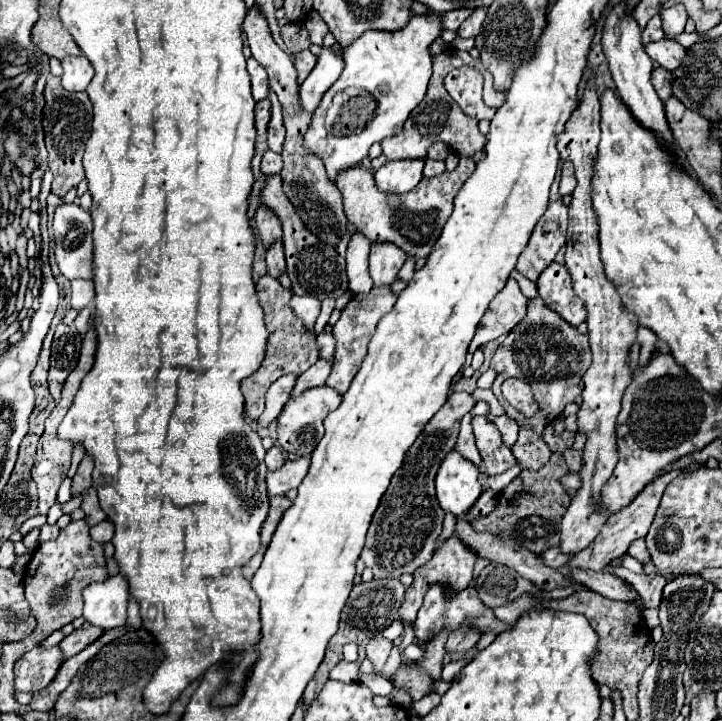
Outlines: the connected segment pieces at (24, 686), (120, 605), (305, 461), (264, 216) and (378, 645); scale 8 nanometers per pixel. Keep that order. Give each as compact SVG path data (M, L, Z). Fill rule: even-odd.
M39 646L23 654L15 664L15 690L17 692L37 692L45 688L57 674L63 654L59 648L41 650Z
M123 574L109 576L103 582L91 582L81 590L81 594L85 600L83 618L89 624L109 630L127 622L129 582Z
M307 456L297 460L287 460L285 466L267 472L267 492L269 496L283 496L287 490L297 488L309 470L311 460Z
M259 206L259 210L255 212L253 224L255 224L255 232L265 248L269 248L273 242L277 242L281 238L281 224L279 224L277 216L271 214L271 210L267 210L265 206Z
M377 636L377 638L373 638L365 644L365 652L367 652L367 658L373 662L375 670L381 674L383 664L389 658L389 652L391 652L391 642L383 636Z

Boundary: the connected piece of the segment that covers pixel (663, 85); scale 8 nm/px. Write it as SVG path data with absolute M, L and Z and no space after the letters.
M655 68L651 74L651 84L655 86L655 92L663 102L667 102L667 98L671 96L671 80L673 74L665 68Z

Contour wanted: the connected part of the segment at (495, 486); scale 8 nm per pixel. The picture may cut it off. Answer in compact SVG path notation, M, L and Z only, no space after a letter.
M516 464L515 466L511 467L509 470L505 471L504 473L497 474L495 476L488 477L488 484L489 487L496 493L499 494L505 486L513 480L513 478L517 477L522 471L520 465Z

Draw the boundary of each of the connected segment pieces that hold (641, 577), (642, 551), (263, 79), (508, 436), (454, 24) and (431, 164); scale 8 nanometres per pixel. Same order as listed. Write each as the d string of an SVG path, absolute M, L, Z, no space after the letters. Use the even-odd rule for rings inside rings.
M627 568L613 570L615 576L621 576L625 582L629 582L641 596L641 602L645 608L659 608L661 592L667 580L661 574L633 574Z
M645 538L633 542L633 544L629 546L627 554L633 556L633 558L637 558L641 564L651 564L651 562L653 562L653 560L651 560L651 554L649 554L649 550L647 550Z
M247 58L247 70L251 74L251 86L253 86L253 98L263 100L267 96L269 84L267 84L267 72L261 64L257 64L253 58Z
M493 416L491 418L493 424L497 424L499 432L503 434L503 442L505 446L513 446L515 444L515 432L517 432L517 426L515 426L515 420L509 418L509 416Z
M451 10L451 12L445 12L445 14L441 14L441 26L447 28L447 30L457 30L471 12L473 10Z
M425 160L425 168L423 168L423 174L427 176L427 178L431 178L431 176L439 176L439 174L443 174L445 172L445 162L441 162L441 160Z

